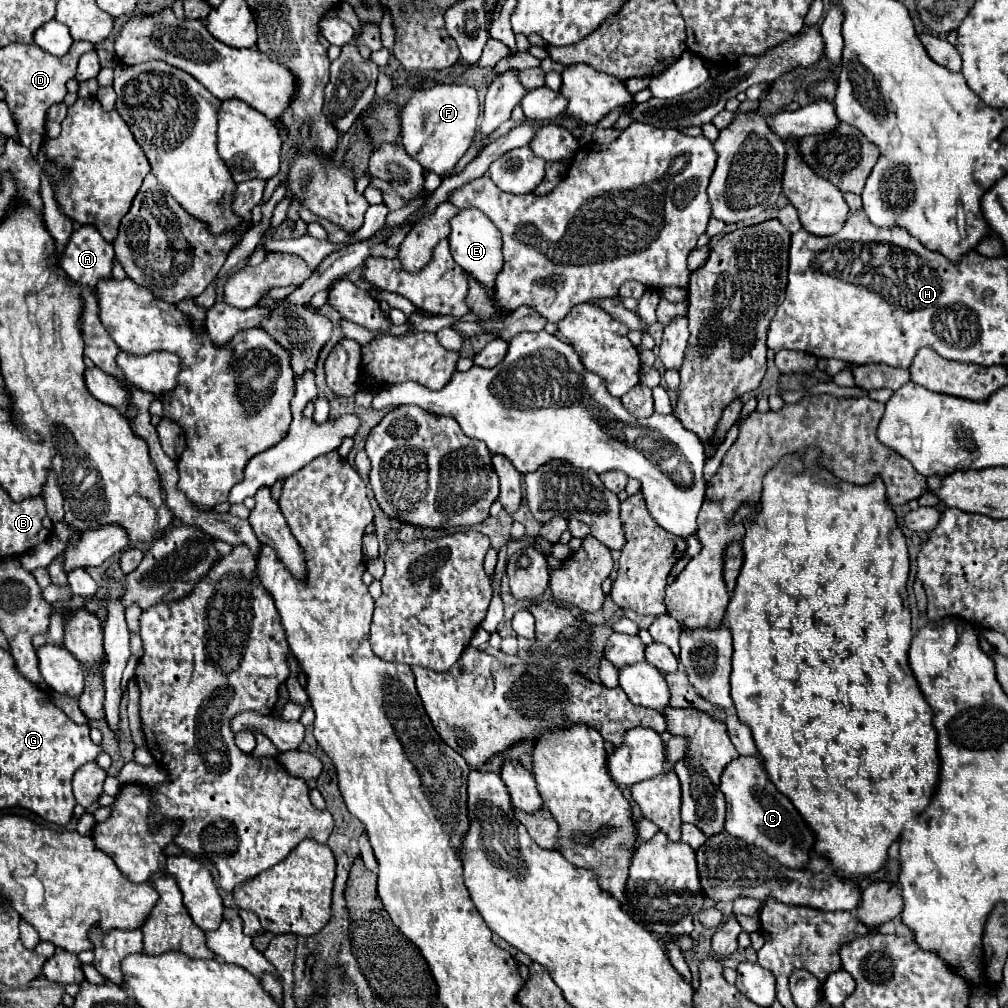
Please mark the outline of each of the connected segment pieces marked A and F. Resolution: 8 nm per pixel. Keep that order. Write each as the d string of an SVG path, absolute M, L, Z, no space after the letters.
M80 226L74 230L66 250L62 252L62 270L80 284L96 288L98 280L112 278L114 246L106 242L96 228Z
M436 84L434 88L428 90L416 90L412 98L404 104L400 112L400 128L402 128L400 136L406 152L414 160L418 160L424 170L434 174L446 174L470 148L476 134L476 122L478 122L478 94L474 88L466 84Z

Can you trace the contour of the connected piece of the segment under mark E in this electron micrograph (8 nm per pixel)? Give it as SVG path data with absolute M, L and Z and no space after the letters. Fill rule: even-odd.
M472 208L472 210L460 210L458 216L452 218L452 234L450 234L450 250L452 256L456 260L456 264L468 274L472 276L478 284L484 284L486 292L490 298L494 298L494 290L496 290L496 276L500 272L500 268L504 266L504 258L502 258L502 244L500 244L500 230L492 224L490 218L486 218L480 210Z

